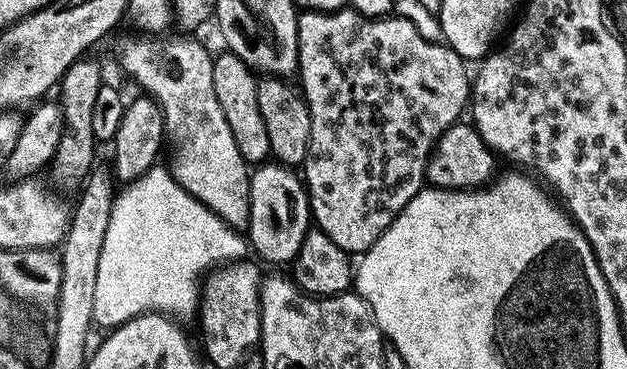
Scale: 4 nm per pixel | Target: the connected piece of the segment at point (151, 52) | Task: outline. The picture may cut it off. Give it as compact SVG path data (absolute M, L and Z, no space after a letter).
M128 36L122 39L118 44L118 62L121 68L130 76L133 76L135 82L143 89L149 97L158 103L162 110L164 140L166 143L166 153L168 152L168 162L166 168L169 170L173 180L187 191L192 197L208 207L217 217L222 219L229 227L237 232L244 232L249 229L250 224L250 168L249 165L240 156L240 150L236 147L236 140L232 137L232 130L228 125L228 120L224 117L224 112L220 109L220 102L216 98L215 88L212 85L212 68L214 67L213 55L196 40L190 36L178 36L174 40L170 38L160 38L158 36L142 36L136 38Z

